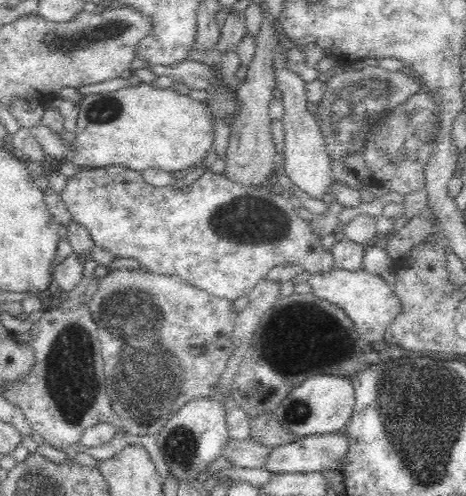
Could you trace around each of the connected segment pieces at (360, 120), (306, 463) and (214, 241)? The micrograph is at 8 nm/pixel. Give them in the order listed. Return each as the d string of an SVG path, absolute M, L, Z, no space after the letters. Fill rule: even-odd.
M380 66L376 68L364 68L364 70L352 70L346 68L344 72L338 72L334 78L328 80L326 94L320 102L320 110L316 114L316 120L320 124L320 130L326 138L326 148L330 152L332 160L342 162L346 154L360 154L364 130L368 124L384 110L394 108L396 104L404 102L412 92L416 90L426 90L424 78L416 74L410 68L402 68L396 72L388 72Z
M318 434L318 436L304 436L292 444L278 444L278 446L264 446L264 460L260 462L262 470L266 472L322 472L322 470L340 470L338 460L346 458L348 438L338 434Z
M102 166L80 170L60 194L66 202L74 222L88 230L98 250L114 254L114 258L138 260L140 270L162 276L178 276L190 286L196 286L212 296L236 302L242 296L252 294L260 282L264 282L268 270L274 266L294 264L306 272L328 272L334 266L332 252L322 248L322 240L310 222L298 216L298 208L292 208L290 198L268 190L264 184L246 184L230 178L226 172L216 174L206 170L194 184L184 188L154 188L140 172L124 166Z

